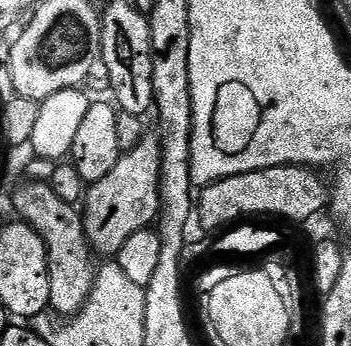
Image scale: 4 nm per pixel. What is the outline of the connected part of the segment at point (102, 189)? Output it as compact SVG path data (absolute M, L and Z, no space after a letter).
M155 134L144 135L137 146L126 149L120 155L117 166L101 178L101 182L90 185L85 192L85 203L81 208L87 240L100 257L118 257L125 241L137 234L137 230L152 227L159 215L159 179L161 178L161 146Z

